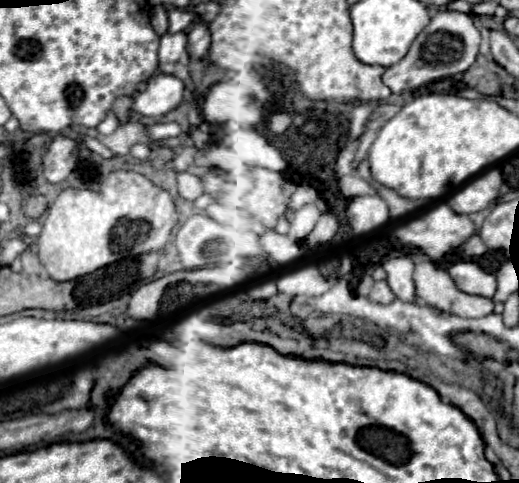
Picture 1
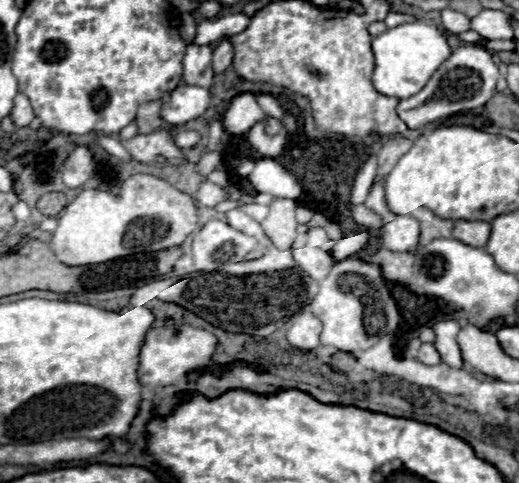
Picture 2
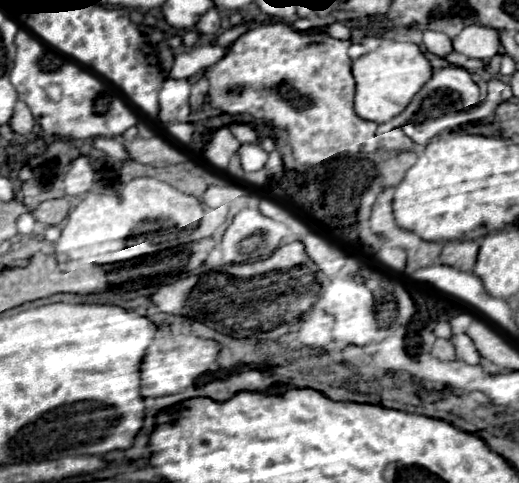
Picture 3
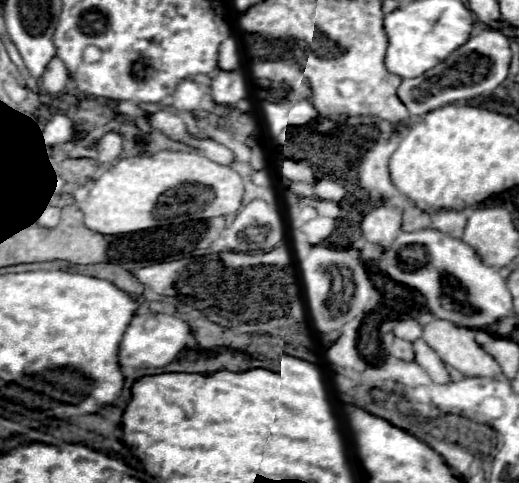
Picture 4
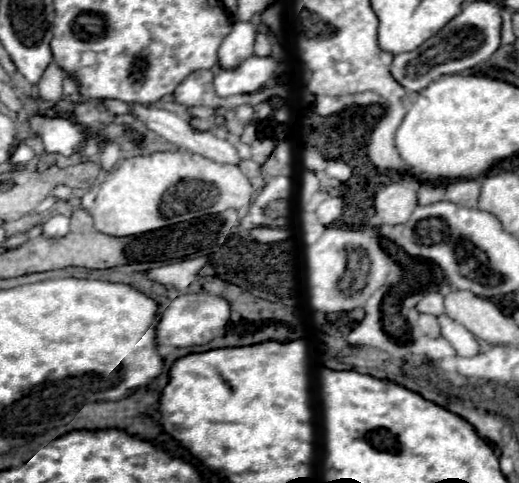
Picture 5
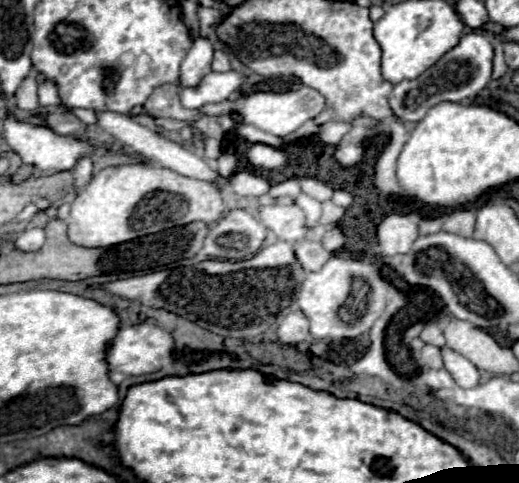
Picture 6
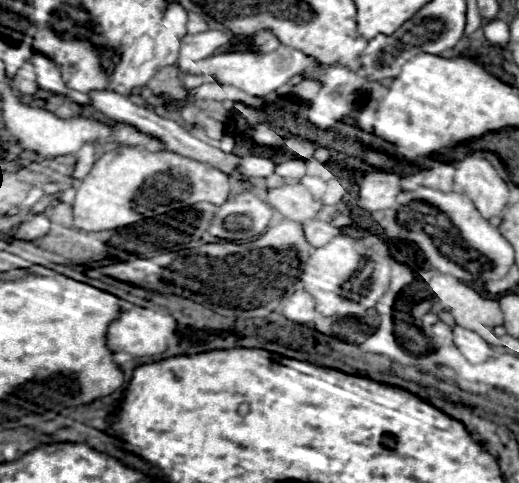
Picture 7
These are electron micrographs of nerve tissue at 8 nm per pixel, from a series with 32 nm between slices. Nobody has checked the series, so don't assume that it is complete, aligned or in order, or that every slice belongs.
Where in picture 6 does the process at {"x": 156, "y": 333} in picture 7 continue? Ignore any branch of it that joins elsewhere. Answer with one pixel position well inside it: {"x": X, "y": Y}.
{"x": 139, "y": 349}

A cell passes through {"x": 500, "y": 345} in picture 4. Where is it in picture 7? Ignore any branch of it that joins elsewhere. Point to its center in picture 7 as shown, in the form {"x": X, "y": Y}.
{"x": 514, "y": 306}

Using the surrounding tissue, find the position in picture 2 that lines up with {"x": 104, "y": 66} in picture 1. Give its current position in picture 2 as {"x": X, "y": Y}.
{"x": 129, "y": 71}

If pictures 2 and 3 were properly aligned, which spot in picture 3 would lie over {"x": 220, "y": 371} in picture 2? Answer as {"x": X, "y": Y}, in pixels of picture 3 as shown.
{"x": 229, "y": 377}

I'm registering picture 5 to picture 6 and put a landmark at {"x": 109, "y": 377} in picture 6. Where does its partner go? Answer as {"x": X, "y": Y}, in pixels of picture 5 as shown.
{"x": 152, "y": 347}

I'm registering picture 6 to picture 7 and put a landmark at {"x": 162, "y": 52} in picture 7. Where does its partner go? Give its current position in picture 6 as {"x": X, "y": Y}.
{"x": 162, "y": 69}

